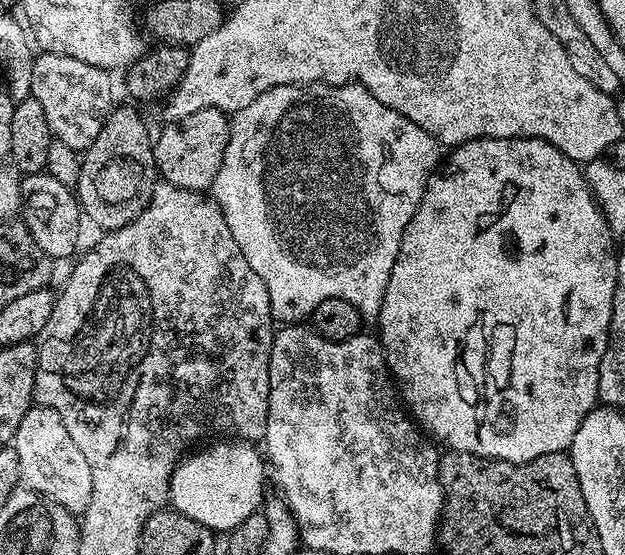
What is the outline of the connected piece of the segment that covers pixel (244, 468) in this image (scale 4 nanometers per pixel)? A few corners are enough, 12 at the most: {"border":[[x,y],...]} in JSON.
{"border":[[218,439],[175,465],[173,512],[226,535],[268,485],[249,441]]}

